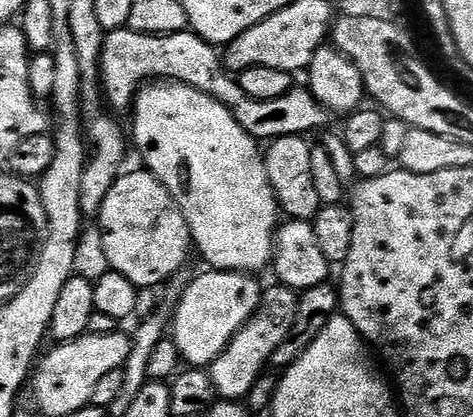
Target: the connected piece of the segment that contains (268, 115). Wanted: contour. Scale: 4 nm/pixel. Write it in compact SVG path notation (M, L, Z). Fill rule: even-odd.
M129 28L109 31L104 40L100 67L100 89L109 109L114 112L129 111L138 91L155 80L183 82L212 96L224 104L240 128L256 140L273 140L297 134L310 136L313 130L321 131L332 121L330 111L324 109L309 88L289 90L284 92L284 96L276 96L276 100L256 100L256 96L248 96L248 92L240 88L237 77L227 71L219 47L205 42L189 28L175 34L145 34Z

